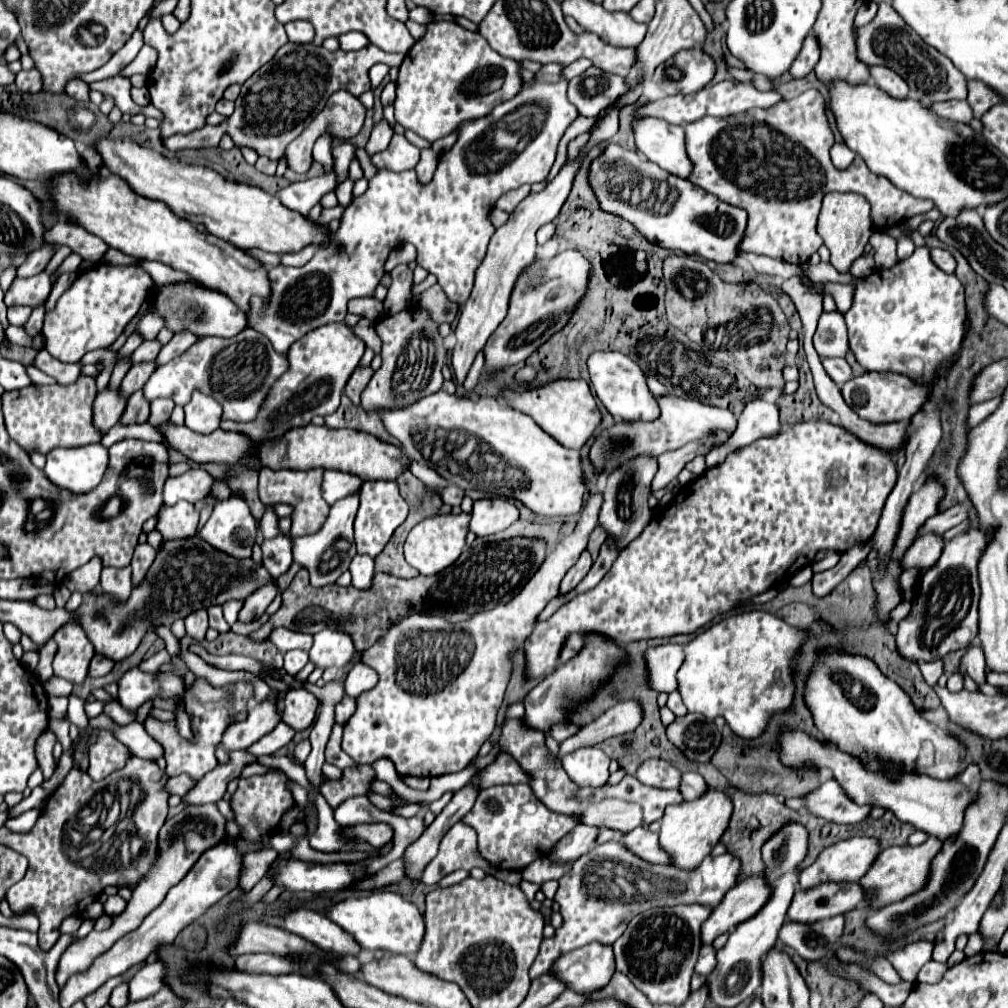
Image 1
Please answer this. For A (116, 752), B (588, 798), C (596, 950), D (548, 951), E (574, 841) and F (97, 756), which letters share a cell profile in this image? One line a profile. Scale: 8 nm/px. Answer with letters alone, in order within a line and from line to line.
A F
B
C
D
E

